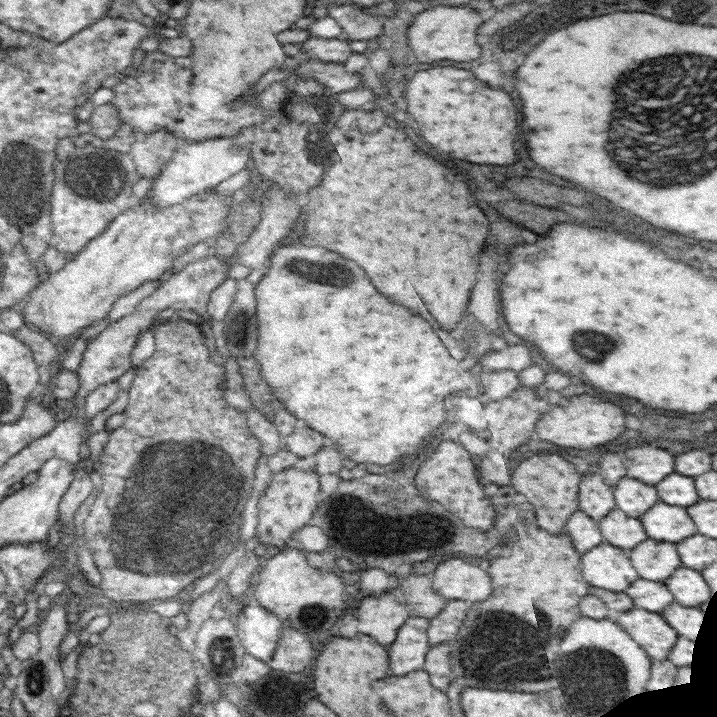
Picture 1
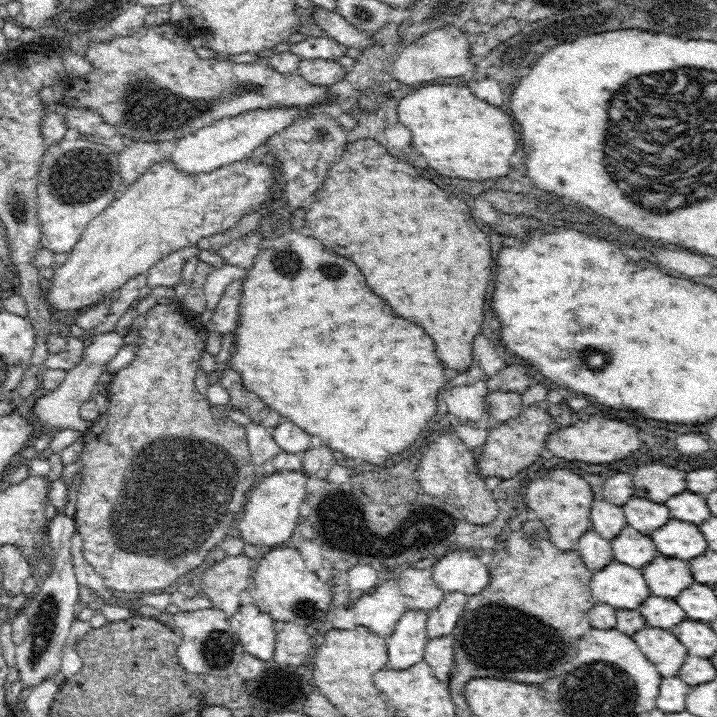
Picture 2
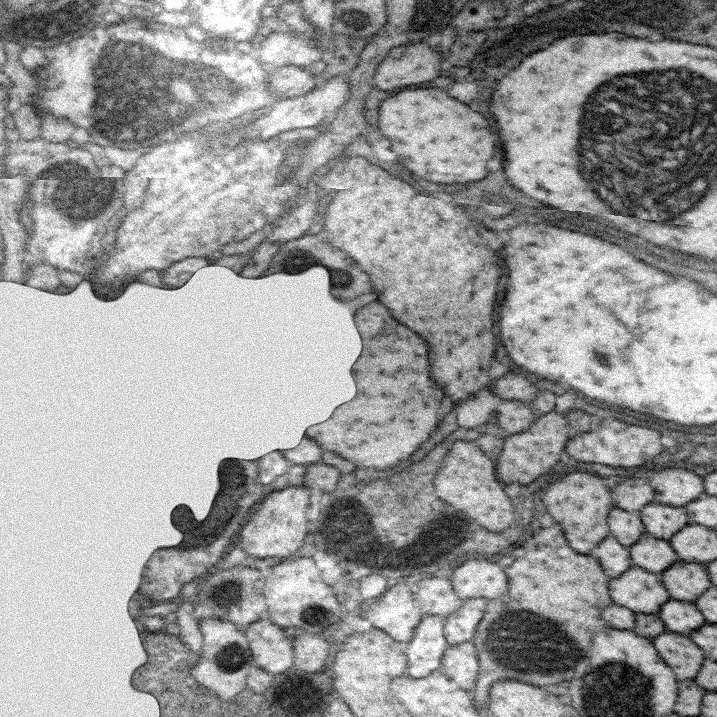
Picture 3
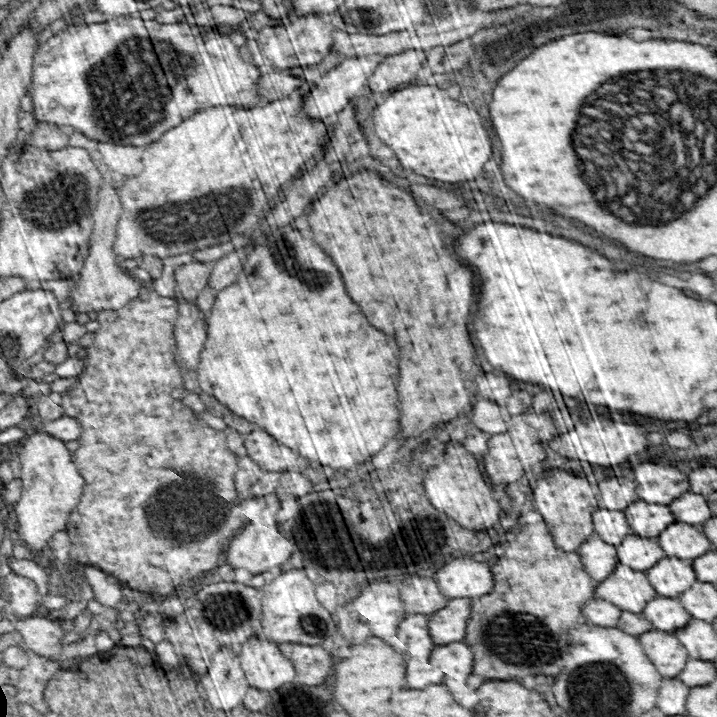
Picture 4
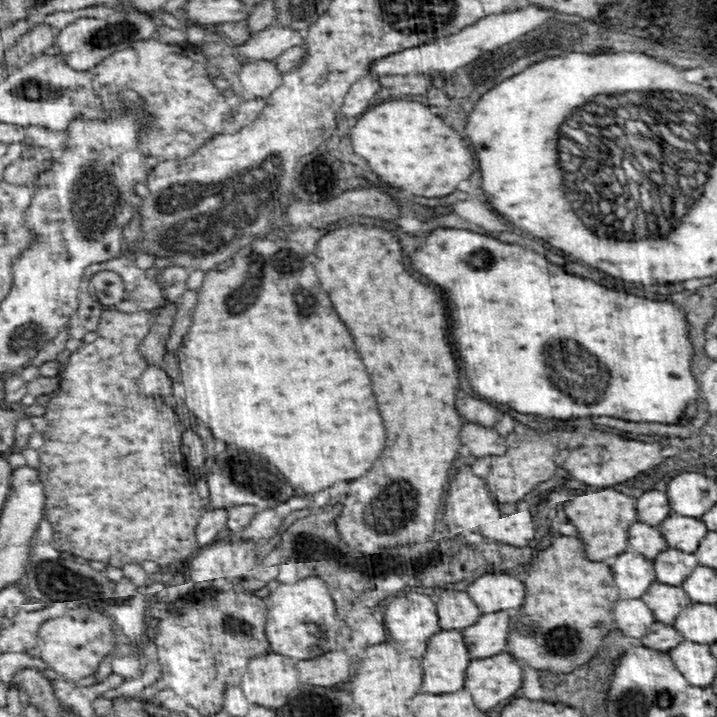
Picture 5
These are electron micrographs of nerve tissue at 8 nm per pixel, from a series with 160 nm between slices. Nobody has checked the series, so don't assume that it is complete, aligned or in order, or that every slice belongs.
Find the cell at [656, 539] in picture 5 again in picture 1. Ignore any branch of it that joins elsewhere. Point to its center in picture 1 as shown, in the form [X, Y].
[597, 500]

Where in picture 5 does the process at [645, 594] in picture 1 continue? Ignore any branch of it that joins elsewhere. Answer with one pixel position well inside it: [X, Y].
[701, 624]

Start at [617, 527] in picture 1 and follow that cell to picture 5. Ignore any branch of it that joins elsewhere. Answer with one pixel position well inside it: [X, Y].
[671, 567]

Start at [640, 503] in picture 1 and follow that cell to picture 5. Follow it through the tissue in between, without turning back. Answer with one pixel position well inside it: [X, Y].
[682, 533]

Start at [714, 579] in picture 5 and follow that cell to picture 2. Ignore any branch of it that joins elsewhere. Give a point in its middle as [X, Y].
[667, 578]

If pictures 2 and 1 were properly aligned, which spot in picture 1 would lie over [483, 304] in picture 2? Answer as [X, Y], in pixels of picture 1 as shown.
[477, 291]

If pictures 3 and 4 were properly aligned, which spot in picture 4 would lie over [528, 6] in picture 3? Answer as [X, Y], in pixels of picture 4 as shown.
[532, 1]

